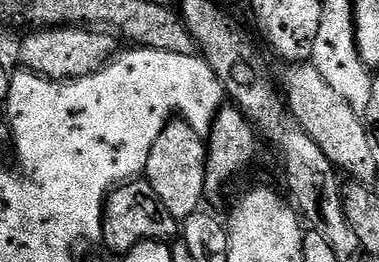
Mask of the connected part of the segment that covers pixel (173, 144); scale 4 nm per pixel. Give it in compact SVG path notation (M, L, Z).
M174 118L155 138L151 154L147 154L147 166L143 179L155 190L155 198L179 222L195 214L202 207L201 199L207 196L205 191L205 154L206 141L202 133L197 132L186 120Z

